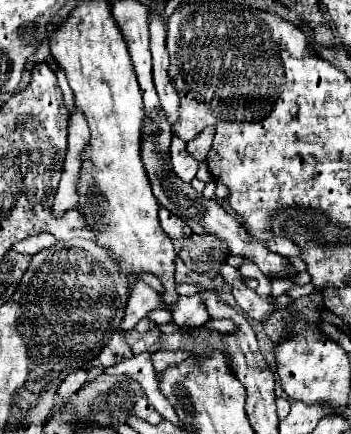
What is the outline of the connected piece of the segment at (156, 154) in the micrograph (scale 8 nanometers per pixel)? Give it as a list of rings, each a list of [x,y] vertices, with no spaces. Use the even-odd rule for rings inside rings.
[[[157,110],[155,114],[149,114],[151,124],[143,126],[141,130],[141,160],[147,172],[147,178],[151,182],[153,188],[153,196],[157,198],[157,202],[167,208],[169,212],[173,212],[175,216],[179,216],[193,232],[197,234],[217,234],[221,236],[227,244],[229,244],[229,254],[241,254],[245,258],[249,258],[251,262],[255,262],[259,266],[259,270],[263,274],[275,274],[275,276],[287,276],[287,260],[279,254],[269,252],[263,244],[259,242],[249,242],[249,232],[241,226],[241,222],[237,218],[233,218],[229,212],[225,212],[221,208],[221,204],[217,200],[207,200],[201,192],[193,190],[191,184],[183,182],[179,176],[175,176],[175,172],[169,166],[169,146],[171,146],[171,138],[173,138],[173,128],[167,122],[167,116],[163,110]]]

